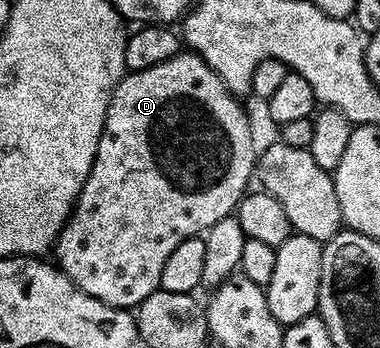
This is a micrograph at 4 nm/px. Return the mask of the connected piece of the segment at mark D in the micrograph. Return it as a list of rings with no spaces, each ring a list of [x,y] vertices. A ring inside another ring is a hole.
[[[188,49],[181,50],[180,54],[172,57],[170,61],[162,61],[150,69],[128,71],[125,74],[112,94],[94,165],[82,185],[80,196],[76,198],[72,215],[54,244],[54,256],[56,255],[57,259],[55,262],[60,270],[70,277],[70,281],[78,285],[78,289],[111,307],[135,309],[142,301],[146,301],[146,297],[150,297],[150,293],[160,290],[166,259],[170,257],[170,253],[174,253],[174,249],[178,249],[178,245],[182,245],[182,241],[203,236],[216,222],[235,212],[240,200],[249,190],[248,182],[251,179],[253,182],[254,172],[258,167],[258,146],[256,147],[255,141],[252,140],[252,127],[248,124],[248,115],[240,103],[243,102],[232,94],[232,90],[218,77],[218,73],[214,73],[214,69],[210,69],[210,65],[206,65],[200,55]]]

